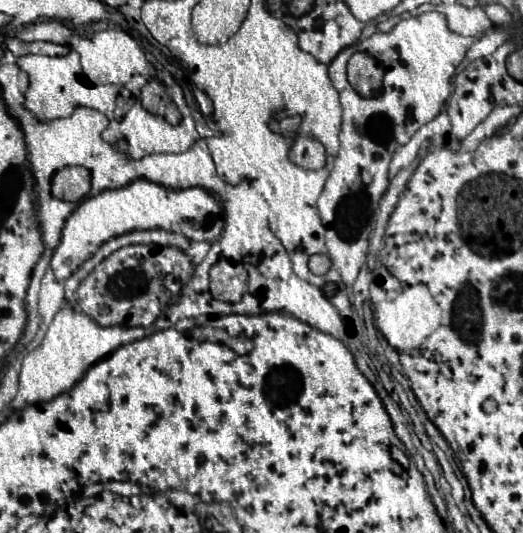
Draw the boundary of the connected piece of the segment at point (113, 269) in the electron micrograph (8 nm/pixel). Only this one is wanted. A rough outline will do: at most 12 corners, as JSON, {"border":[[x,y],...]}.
{"border":[[124,246],[78,286],[100,326],[148,328],[162,286],[178,294],[190,256]]}

